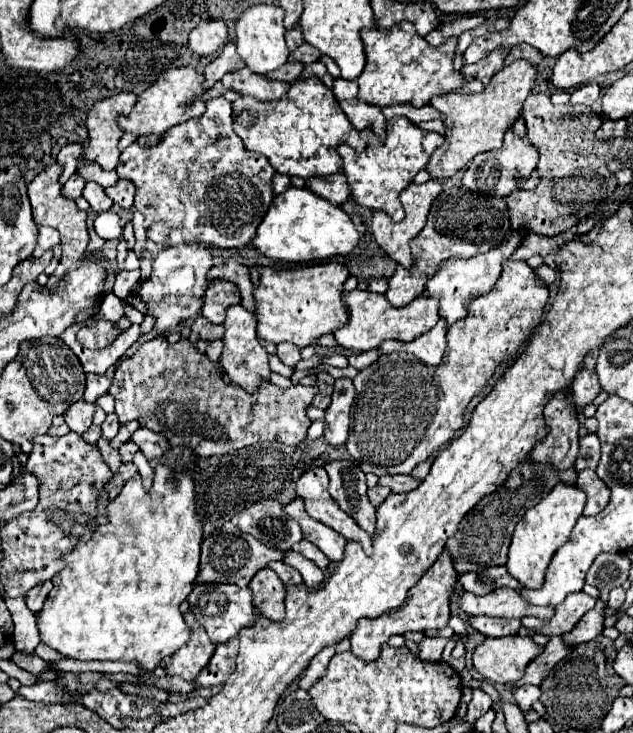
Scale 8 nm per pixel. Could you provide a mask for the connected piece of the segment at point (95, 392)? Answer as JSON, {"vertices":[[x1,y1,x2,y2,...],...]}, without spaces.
{"vertices":[[114,367,108,369,102,375,96,373,88,373,86,375,86,391,84,391,84,401,86,403,94,403,98,397,102,397,104,393,108,393,110,385,112,385,112,377,114,377]]}

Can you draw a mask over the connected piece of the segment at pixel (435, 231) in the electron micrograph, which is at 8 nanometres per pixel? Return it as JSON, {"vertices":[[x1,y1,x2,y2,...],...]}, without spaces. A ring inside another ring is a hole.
{"vertices":[[462,173,444,179,442,181,442,193,434,199,428,223,420,231,418,237,410,241,411,253,413,256,412,269,398,267,396,273,390,279,390,287,386,293,386,299,394,307,404,307,412,299,420,297,426,289,426,281,442,261,448,257,474,257,478,253,490,251,498,243,504,241,504,237,510,233,510,213,506,199,490,199,490,195,474,195,474,191,466,191,460,183]]}

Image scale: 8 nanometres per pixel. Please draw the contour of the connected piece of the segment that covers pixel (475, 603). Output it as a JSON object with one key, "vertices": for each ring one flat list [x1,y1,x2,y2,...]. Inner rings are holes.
{"vertices":[[496,589,488,595,472,595,464,593,460,597,460,609,466,611,470,617,474,615,486,615,486,617,506,617,506,619,522,619,522,617,538,617,538,619,552,619,554,607,538,607,532,603,526,603,518,589]]}

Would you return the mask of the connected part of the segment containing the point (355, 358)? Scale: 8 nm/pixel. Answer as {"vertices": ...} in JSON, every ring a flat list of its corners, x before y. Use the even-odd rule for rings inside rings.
{"vertices":[[374,349,374,351,366,351,366,353,354,353,354,355,350,355,350,357,348,357,348,361,350,361,350,365,352,365,352,367,356,367,356,369,360,371,360,369,364,369,364,367,372,365,378,357,380,357,380,351,378,351,378,349]]}

